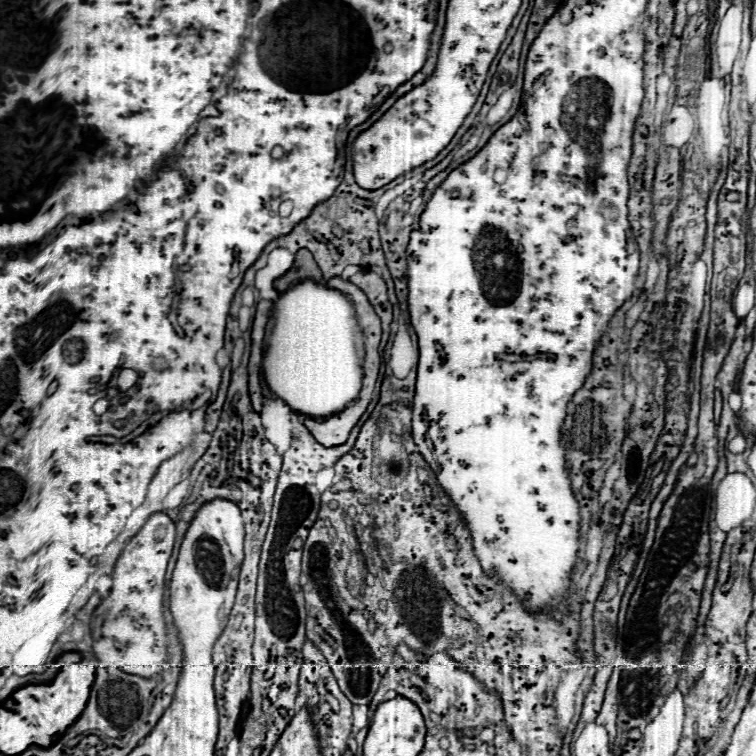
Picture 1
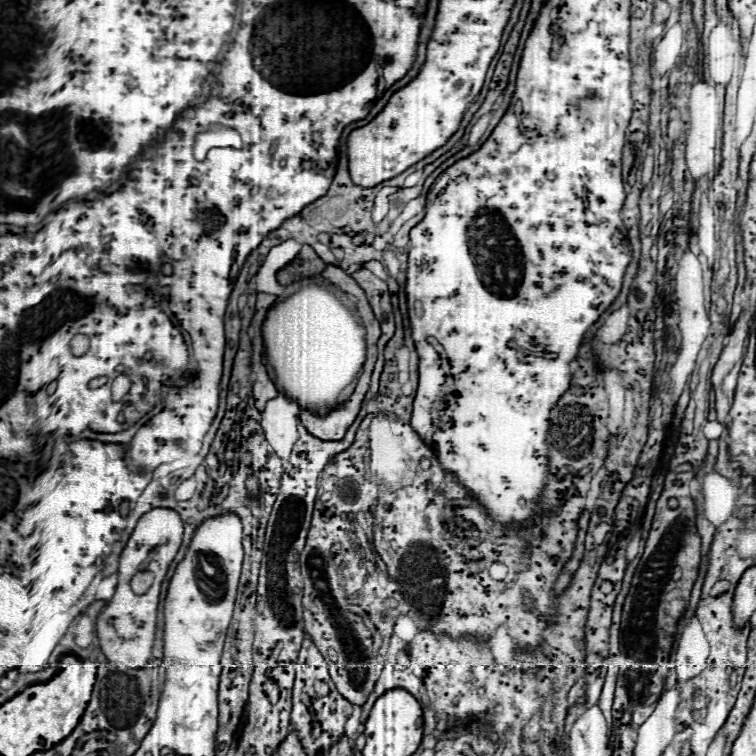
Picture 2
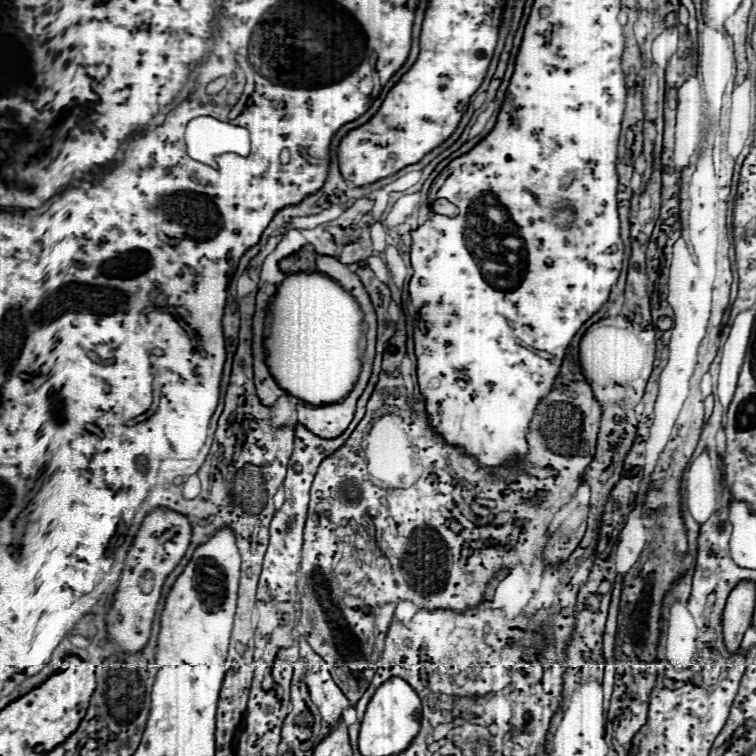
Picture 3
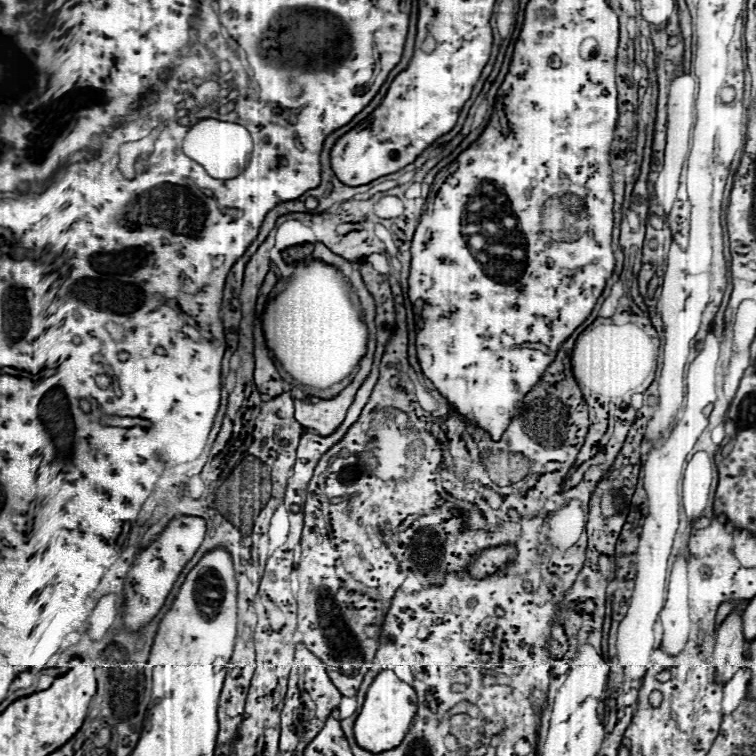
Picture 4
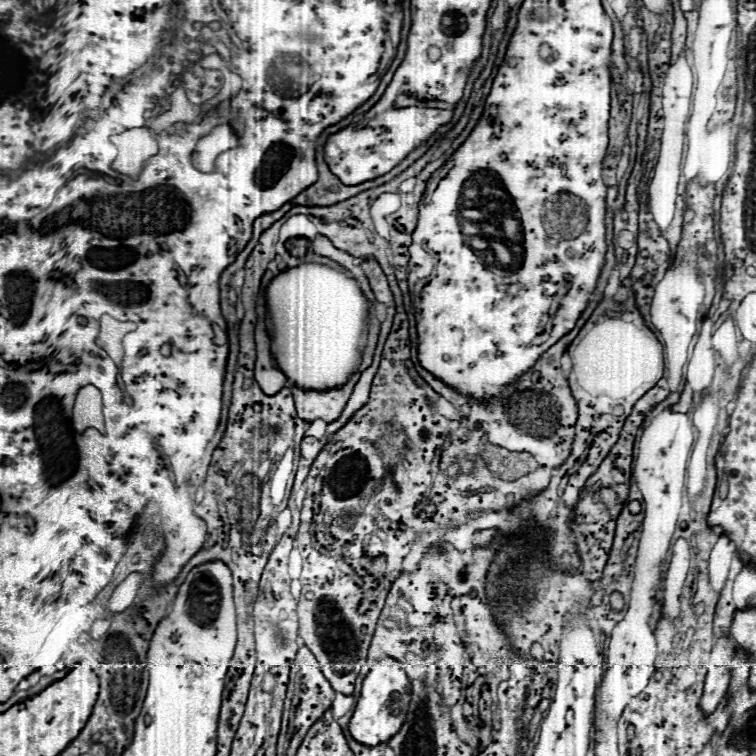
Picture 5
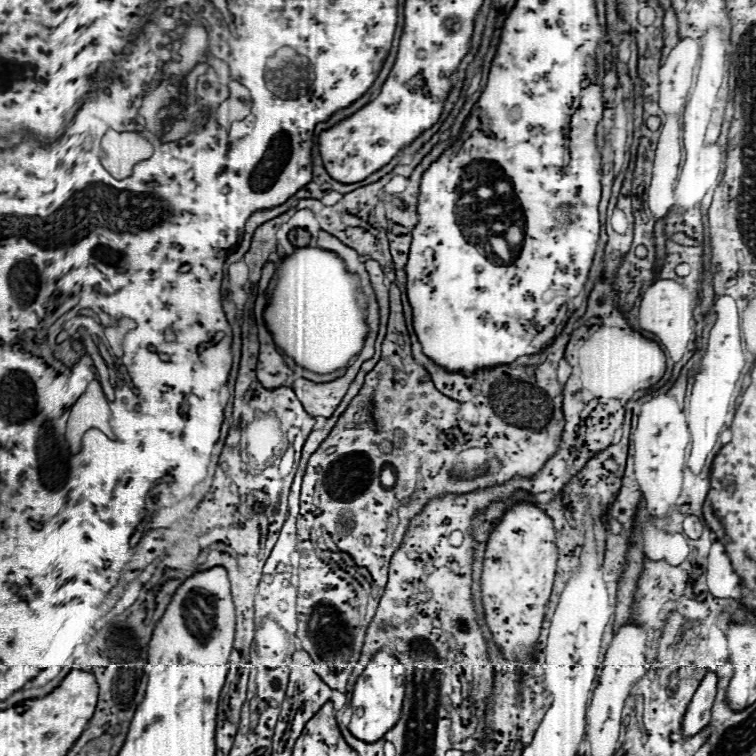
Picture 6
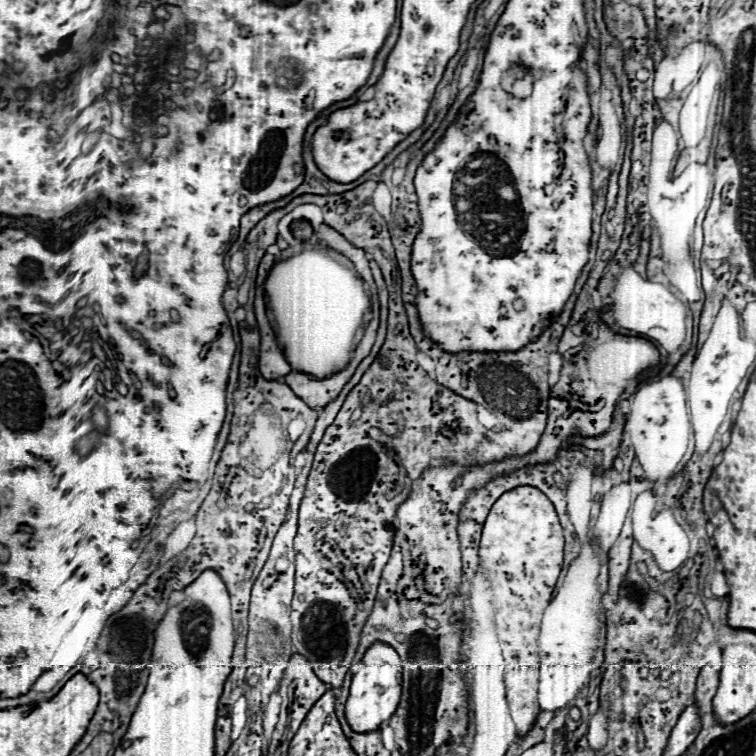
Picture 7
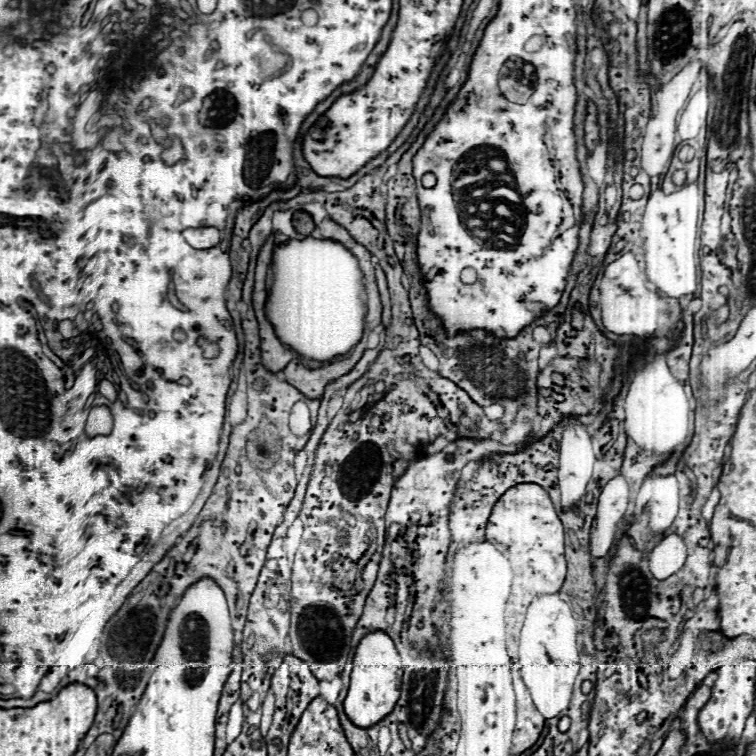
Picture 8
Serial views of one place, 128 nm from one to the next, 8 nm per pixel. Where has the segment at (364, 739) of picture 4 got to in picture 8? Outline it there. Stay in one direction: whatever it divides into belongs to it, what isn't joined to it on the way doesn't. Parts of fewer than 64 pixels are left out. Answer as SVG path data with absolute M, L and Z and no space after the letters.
M372 632L364 636L356 648L354 670L350 676L350 690L344 700L344 712L348 720L354 726L378 724L394 710L400 698L400 684L402 684L402 664L390 636L384 632Z

